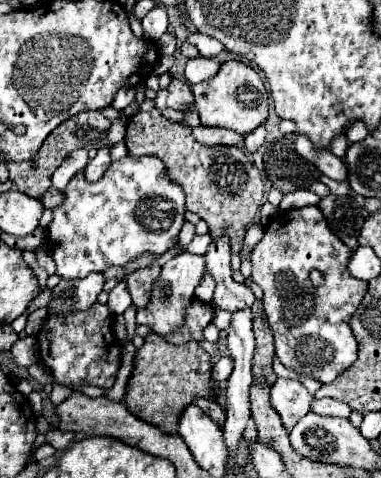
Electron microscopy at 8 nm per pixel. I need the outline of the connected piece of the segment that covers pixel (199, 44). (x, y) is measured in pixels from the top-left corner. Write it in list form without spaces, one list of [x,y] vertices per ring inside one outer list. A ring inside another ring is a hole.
[[[189,32],[187,39],[204,57],[217,55],[224,50],[224,46],[221,42],[204,34]]]

